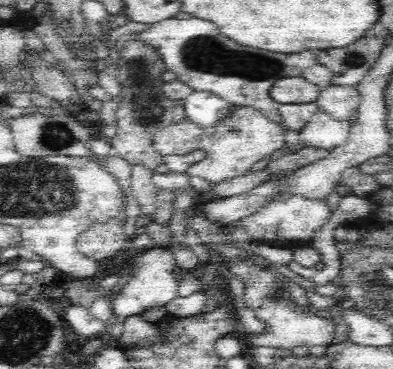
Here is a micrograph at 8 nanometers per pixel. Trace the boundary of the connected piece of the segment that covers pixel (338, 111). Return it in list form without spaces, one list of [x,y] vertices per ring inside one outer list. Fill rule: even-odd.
[[[328,84],[321,87],[315,102],[319,109],[330,117],[340,121],[353,121],[361,102],[361,95],[355,86],[342,87]]]

